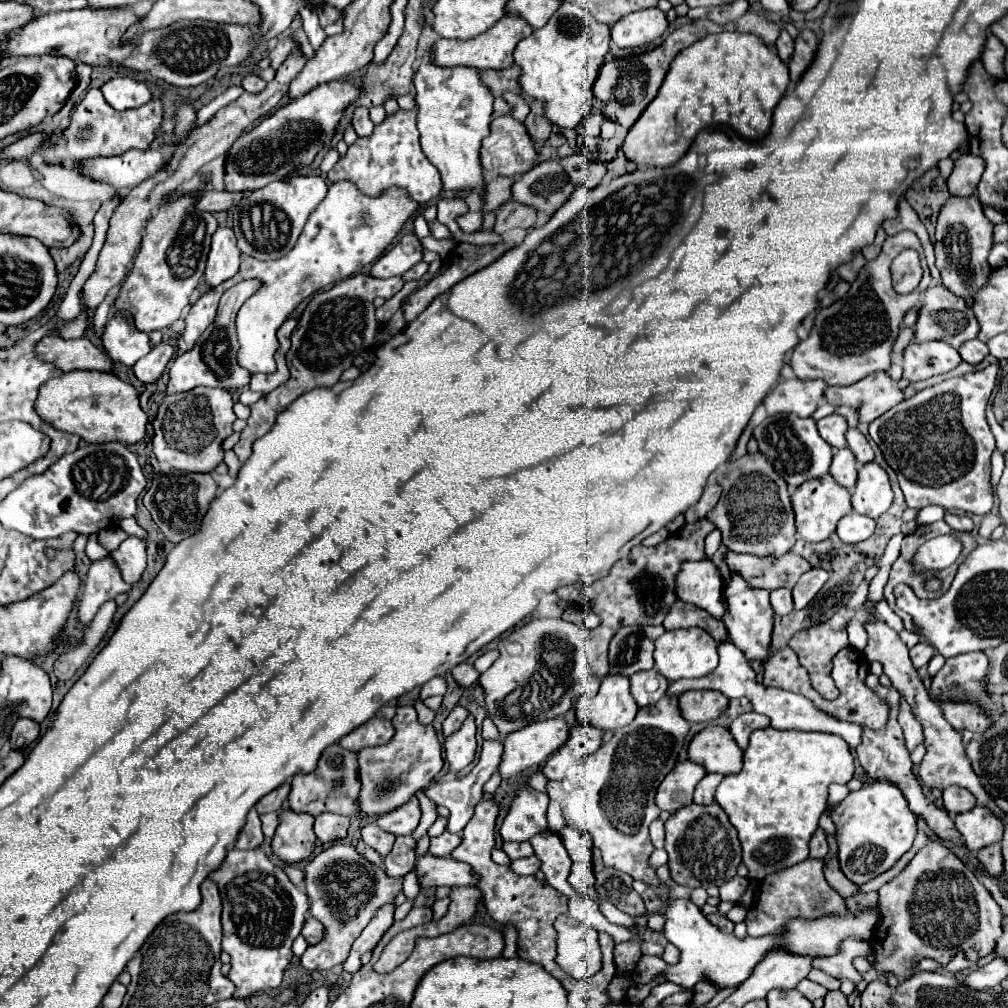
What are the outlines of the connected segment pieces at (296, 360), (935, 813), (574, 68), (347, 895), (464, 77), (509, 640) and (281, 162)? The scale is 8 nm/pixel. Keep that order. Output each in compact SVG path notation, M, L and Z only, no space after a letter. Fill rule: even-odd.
M355 274L333 284L329 290L317 292L311 298L305 312L299 318L295 332L291 334L291 348L287 352L287 368L291 372L289 380L273 392L269 392L267 396L259 398L255 404L251 404L251 416L247 420L247 426L241 432L241 440L233 448L241 462L245 462L251 456L253 442L271 430L279 412L283 412L303 392L309 392L319 386L333 386L335 382L339 382L343 370L347 370L353 364L355 356L375 346L379 322L375 320L373 298L391 298L401 288L403 280L399 276L375 280L367 274Z
M867 676L867 686L869 686L873 692L877 692L883 700L887 700L887 704L889 704L891 710L889 710L889 720L887 720L885 728L881 728L881 730L869 730L869 728L863 726L861 744L857 746L857 758L859 758L861 766L865 768L865 772L867 772L873 780L889 780L889 782L897 784L897 786L901 788L903 796L907 798L907 802L909 802L909 806L911 806L911 812L913 812L915 816L923 818L923 820L927 822L927 828L929 828L941 842L949 842L949 844L955 844L955 846L965 846L965 842L961 840L961 836L959 836L959 832L957 832L953 820L949 818L949 812L945 812L943 808L937 808L931 800L925 798L925 794L923 794L923 790L921 790L921 782L919 782L917 774L915 774L915 770L913 770L915 766L913 766L913 762L911 762L911 752L905 748L903 732L901 732L901 728L899 728L899 724L897 724L897 720L895 720L895 718L897 718L897 710L899 710L899 692L897 692L893 686L889 686L889 688L883 686L877 676Z
M563 2L549 22L533 30L531 36L517 44L513 58L521 68L519 86L525 98L541 100L545 118L559 128L577 128L589 112L589 98L603 56L609 50L609 28L597 22L587 10L573 2Z
M333 844L305 866L303 886L311 902L311 916L325 924L325 936L321 938L321 942L309 946L301 956L301 966L313 972L333 968L347 960L351 944L371 922L377 910L385 904L391 904L395 896L403 892L403 878L385 876L385 868L369 862L351 844Z
M429 50L421 56L421 64L413 78L415 86L415 102L417 102L417 128L421 134L421 148L429 162L439 170L443 188L445 190L477 190L483 192L483 178L481 178L481 162L479 162L479 148L481 140L489 134L489 122L493 114L493 94L481 82L477 68L441 68L433 64L433 56Z
M535 618L499 642L497 648L501 654L493 666L481 674L479 684L485 694L485 712L503 738L537 720L549 720L569 712L575 700L571 670L575 666L577 646L587 642L587 636L587 630L571 622Z
M351 80L319 84L305 96L289 102L275 114L261 120L249 132L243 132L237 138L237 144L229 148L229 156L225 160L225 190L251 192L265 188L275 180L289 178L293 172L309 166L323 148L331 146L339 120L345 116L345 110L361 96L361 92L361 86L351 84Z

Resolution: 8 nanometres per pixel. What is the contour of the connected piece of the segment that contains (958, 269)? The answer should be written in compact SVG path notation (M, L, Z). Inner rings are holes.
M977 196L949 198L939 212L935 234L935 256L943 284L957 296L971 300L973 294L987 282L991 268L987 264L989 250L993 246L993 224L985 218L983 206Z

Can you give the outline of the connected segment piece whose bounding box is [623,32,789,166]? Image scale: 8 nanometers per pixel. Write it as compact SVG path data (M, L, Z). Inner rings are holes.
M749 32L709 34L681 50L663 80L657 98L629 130L623 150L639 166L671 166L691 146L701 128L727 124L743 138L761 138L771 126L771 114L789 84L785 62Z

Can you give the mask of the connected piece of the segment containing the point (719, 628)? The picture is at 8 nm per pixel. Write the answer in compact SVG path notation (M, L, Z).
M677 600L673 604L673 608L669 610L669 616L665 616L663 626L667 630L675 630L675 628L687 628L687 626L699 626L707 632L711 632L711 636L717 642L727 640L727 630L723 626L721 620L715 620L713 616L709 616L705 610L693 606L693 604L685 604L681 600Z

